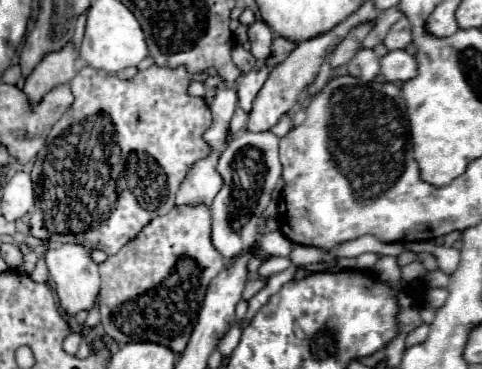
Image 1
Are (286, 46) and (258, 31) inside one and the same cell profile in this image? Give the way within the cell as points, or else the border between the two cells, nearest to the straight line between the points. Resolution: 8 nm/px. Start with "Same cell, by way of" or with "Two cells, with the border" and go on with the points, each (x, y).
Two cells, with the border (265, 63), (267, 58), (269, 58), (270, 56), (271, 44), (274, 36)

